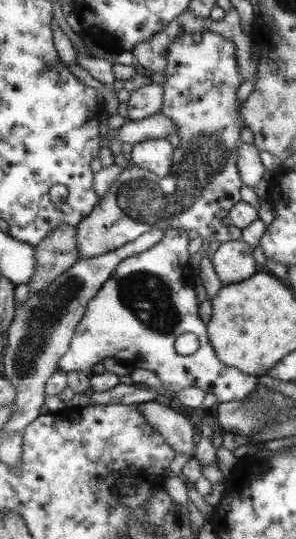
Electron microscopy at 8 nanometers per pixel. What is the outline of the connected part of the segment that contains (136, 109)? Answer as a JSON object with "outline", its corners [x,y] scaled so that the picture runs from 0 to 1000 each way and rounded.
{"outline":[[[514,152],[443,169],[426,193],[436,224],[466,224],[541,208],[551,193],[547,158]]]}

